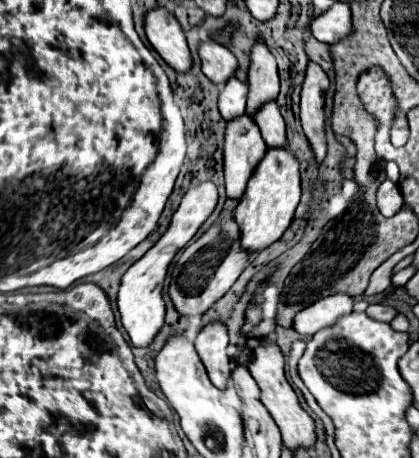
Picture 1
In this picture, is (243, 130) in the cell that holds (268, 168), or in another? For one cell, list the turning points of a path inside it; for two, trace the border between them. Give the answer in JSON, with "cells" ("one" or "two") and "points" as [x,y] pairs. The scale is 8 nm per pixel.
{"cells":"two","points":[[239,199],[246,192],[252,174],[254,174],[258,164],[262,162],[265,153],[269,149]]}

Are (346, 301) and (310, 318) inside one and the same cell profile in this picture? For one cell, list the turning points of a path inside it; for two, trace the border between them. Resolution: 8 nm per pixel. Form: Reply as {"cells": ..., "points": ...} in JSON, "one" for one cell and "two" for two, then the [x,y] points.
{"cells":"one","points":[[328,314]]}

